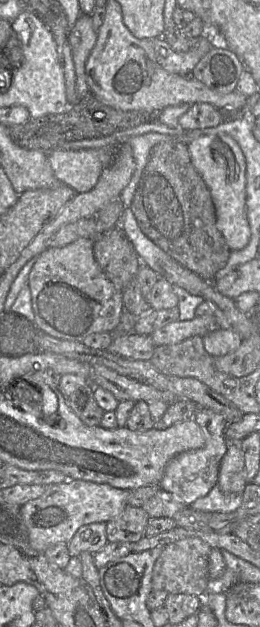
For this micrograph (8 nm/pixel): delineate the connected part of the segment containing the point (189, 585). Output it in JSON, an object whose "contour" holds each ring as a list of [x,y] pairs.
{"contour":[[[188,537],[163,547],[153,569],[152,590],[203,598],[209,590],[208,563],[212,547],[198,537]]]}

